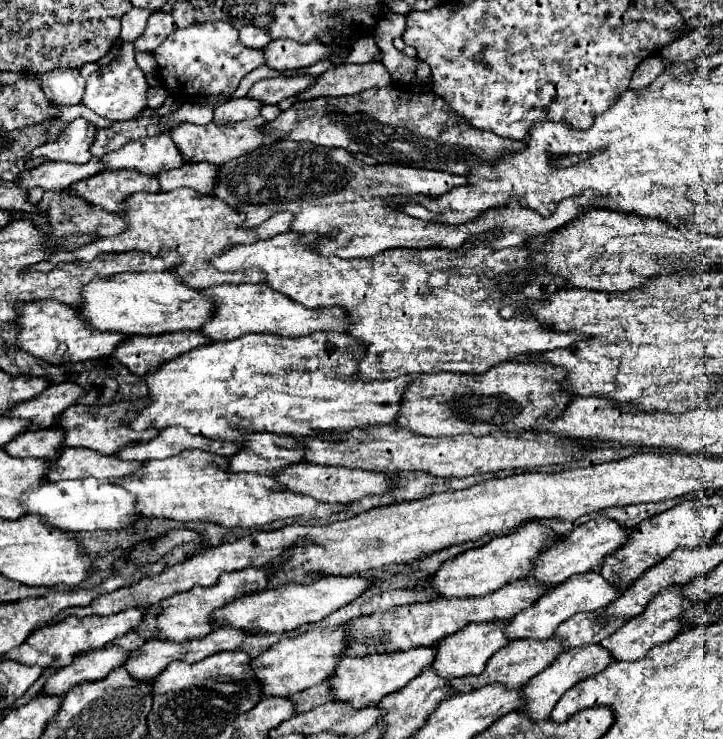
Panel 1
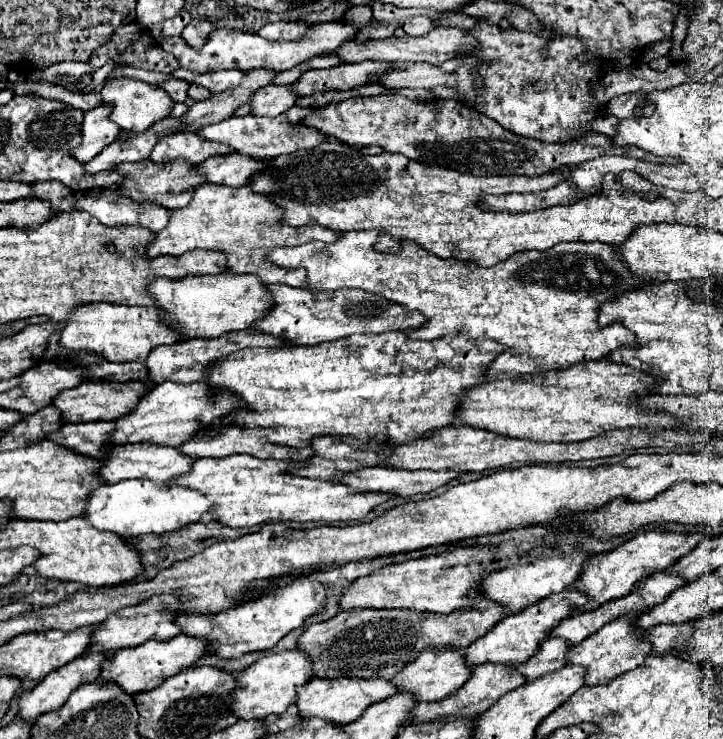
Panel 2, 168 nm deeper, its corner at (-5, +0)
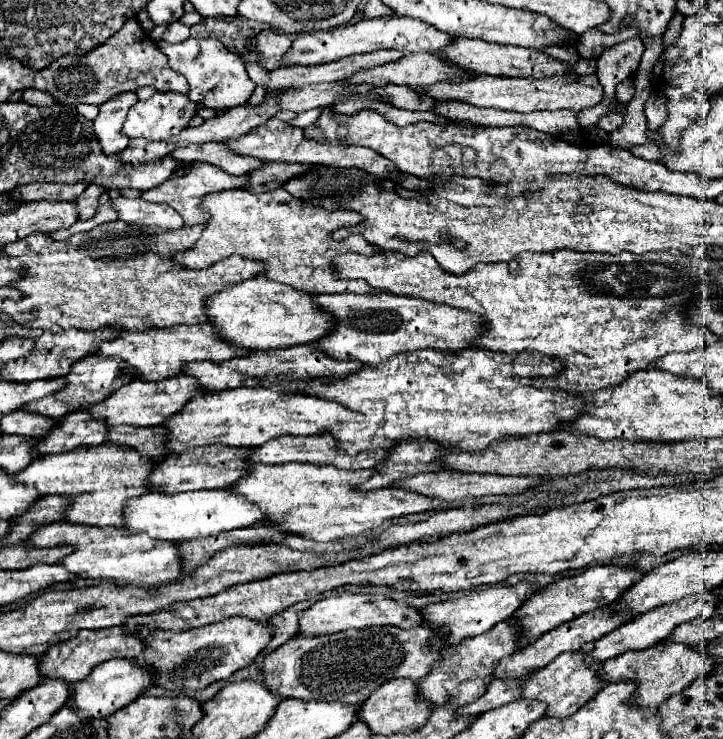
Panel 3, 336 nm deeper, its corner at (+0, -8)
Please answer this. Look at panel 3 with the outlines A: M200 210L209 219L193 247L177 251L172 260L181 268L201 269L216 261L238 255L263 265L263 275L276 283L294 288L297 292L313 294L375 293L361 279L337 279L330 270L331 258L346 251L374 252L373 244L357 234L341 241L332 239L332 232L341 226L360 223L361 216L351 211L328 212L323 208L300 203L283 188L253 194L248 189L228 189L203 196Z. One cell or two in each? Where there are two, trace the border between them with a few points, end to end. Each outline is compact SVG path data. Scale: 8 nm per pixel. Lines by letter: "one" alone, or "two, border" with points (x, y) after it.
A: one

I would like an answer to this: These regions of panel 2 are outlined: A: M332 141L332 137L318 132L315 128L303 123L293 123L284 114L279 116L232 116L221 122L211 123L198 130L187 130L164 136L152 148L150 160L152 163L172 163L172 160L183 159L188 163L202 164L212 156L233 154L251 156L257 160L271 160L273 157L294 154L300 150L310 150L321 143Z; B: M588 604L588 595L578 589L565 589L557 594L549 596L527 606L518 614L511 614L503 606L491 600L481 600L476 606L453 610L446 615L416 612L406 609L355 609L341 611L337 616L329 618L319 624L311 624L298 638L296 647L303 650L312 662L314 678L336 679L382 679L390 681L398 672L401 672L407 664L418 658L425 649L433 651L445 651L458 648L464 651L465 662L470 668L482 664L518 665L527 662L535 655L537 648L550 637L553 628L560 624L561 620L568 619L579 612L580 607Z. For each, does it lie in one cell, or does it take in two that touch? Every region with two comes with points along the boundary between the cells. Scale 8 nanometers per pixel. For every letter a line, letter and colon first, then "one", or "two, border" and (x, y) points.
A: two, border (197, 130), (200, 135), (207, 139), (226, 143), (235, 151)
B: two, border (509, 613), (499, 619), (483, 635), (475, 639), (463, 650)

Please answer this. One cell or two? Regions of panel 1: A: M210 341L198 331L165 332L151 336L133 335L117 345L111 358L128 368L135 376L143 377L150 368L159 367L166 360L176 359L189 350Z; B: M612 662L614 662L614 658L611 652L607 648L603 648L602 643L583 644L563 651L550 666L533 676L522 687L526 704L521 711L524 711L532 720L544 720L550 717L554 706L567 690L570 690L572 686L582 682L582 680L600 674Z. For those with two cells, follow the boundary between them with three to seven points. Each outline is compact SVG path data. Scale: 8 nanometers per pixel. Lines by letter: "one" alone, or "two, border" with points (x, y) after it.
A: one
B: one

